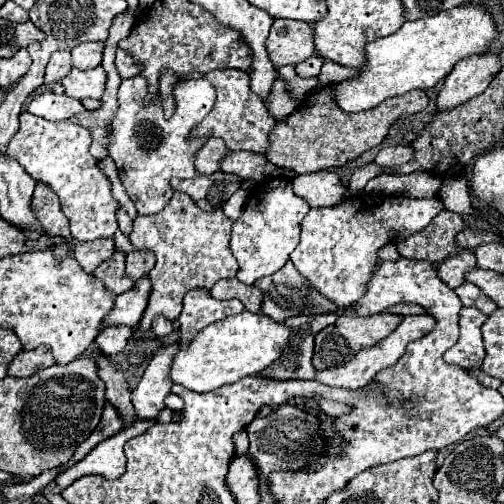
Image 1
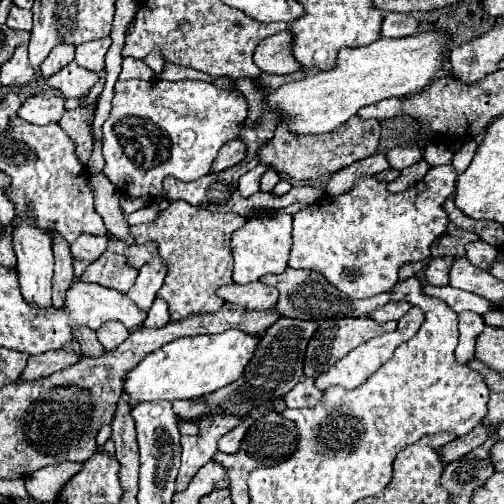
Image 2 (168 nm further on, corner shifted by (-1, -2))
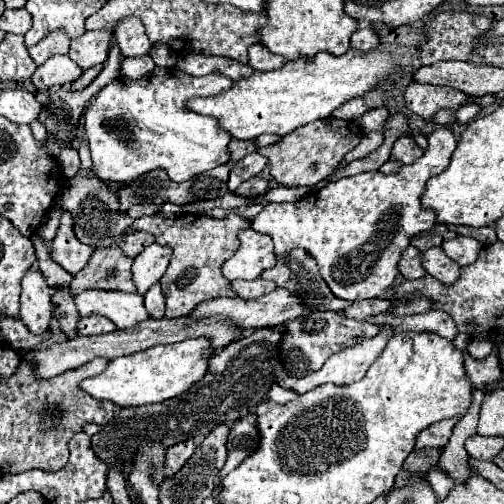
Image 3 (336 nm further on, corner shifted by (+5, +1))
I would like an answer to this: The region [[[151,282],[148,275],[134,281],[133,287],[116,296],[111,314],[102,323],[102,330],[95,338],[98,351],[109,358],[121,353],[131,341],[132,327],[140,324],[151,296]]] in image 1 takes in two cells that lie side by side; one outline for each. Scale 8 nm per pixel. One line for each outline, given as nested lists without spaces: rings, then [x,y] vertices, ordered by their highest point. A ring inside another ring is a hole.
[[[148,275],[134,281],[133,287],[116,296],[111,314],[102,323],[102,328],[111,325],[134,326],[140,324],[151,296],[151,282]]]
[[[111,325],[100,330],[95,343],[98,345],[98,351],[103,352],[109,358],[121,353],[131,341],[131,326]]]

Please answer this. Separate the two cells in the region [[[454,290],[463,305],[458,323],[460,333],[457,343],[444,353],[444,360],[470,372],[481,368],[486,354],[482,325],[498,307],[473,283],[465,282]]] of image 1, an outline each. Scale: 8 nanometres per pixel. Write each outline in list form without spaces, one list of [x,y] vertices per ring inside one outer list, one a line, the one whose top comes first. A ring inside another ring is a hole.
[[[465,282],[454,290],[463,307],[476,307],[483,311],[483,313],[486,313],[487,316],[490,316],[498,309],[496,303],[473,283]]]
[[[463,307],[460,311],[460,333],[457,343],[444,353],[446,363],[463,367],[469,372],[481,368],[485,358],[482,325],[488,316],[476,307]]]

